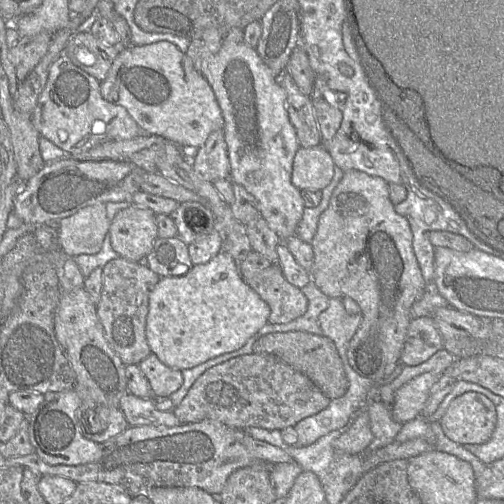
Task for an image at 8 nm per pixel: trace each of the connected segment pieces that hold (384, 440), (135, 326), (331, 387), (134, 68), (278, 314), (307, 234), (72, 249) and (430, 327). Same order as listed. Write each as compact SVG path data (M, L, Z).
M382 401L368 402L366 410L369 415L373 440L367 450L373 451L392 443L402 428L392 417L390 405Z
M124 258L113 259L102 268L102 290L96 311L109 346L126 366L138 365L152 353L146 338L146 320L150 293L160 279L148 266Z
M304 331L276 332L261 336L253 345L254 354L274 355L305 374L328 398L342 397L348 389L348 379L342 361L331 339Z
M169 41L120 47L107 77L101 82L100 92L106 101L123 106L144 134L164 137L178 146L198 149L212 132L224 130L224 118L212 87L194 68L188 55Z
M271 264L245 282L269 305L268 323L286 324L307 311L307 297L286 280L278 264Z
M335 166L335 171L330 184L322 192L321 202L314 208L305 207L302 218L297 226L296 235L304 242L311 244L317 231L320 215L329 205L332 192L341 181L344 171Z
M106 203L86 206L56 223L59 248L67 257L96 254L109 232Z
M431 316L412 319L400 356L400 364L419 365L443 348L443 338Z

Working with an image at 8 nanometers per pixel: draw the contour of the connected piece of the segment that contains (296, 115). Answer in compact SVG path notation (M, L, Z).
M287 72L280 76L279 83L285 91L286 109L300 147L321 145L319 127L310 96L303 94Z

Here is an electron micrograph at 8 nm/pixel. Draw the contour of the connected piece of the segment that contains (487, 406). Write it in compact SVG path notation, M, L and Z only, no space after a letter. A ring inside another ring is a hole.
M467 392L450 403L439 422L451 441L463 446L483 444L495 430L496 408L485 395Z

